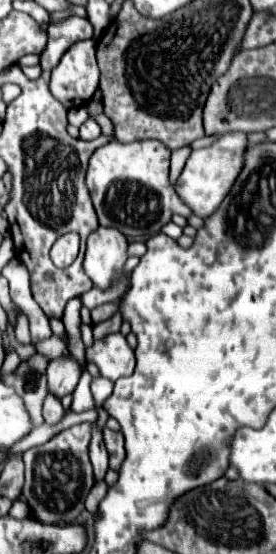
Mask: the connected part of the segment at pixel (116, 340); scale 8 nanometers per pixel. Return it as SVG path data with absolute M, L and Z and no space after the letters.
M121 332L109 334L103 340L95 340L93 346L85 348L87 362L99 368L99 374L111 382L131 376L135 370L135 354Z

